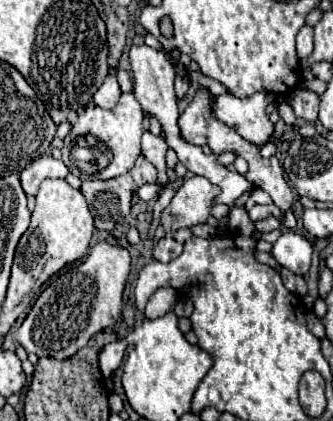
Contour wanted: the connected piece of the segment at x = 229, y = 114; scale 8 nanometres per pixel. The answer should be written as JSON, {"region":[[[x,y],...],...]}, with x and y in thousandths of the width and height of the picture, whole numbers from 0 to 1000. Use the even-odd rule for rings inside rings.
{"region":[[[772,219],[754,233],[706,233],[694,223],[640,228],[640,271],[682,299],[694,299],[742,337],[790,347],[814,333],[820,295],[796,271],[796,252],[820,242],[820,223]]]}

